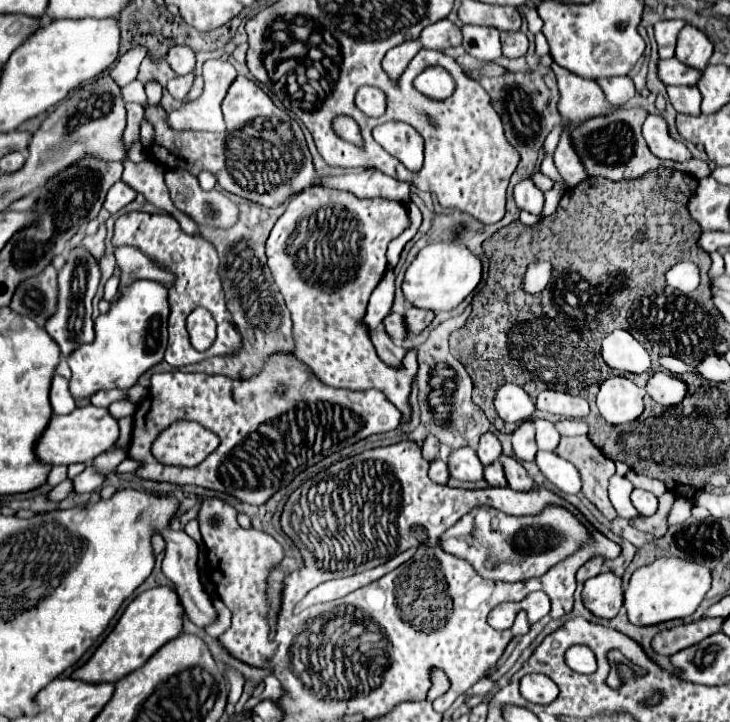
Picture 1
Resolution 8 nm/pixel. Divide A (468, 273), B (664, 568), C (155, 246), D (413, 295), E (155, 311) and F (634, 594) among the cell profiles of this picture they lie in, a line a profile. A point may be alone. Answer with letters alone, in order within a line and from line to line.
A D
B F
C
E

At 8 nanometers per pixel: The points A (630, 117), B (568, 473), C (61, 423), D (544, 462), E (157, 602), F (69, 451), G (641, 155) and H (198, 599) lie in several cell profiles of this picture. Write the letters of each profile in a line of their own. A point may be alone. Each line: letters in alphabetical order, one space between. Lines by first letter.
A G
B D
C F
E
H

